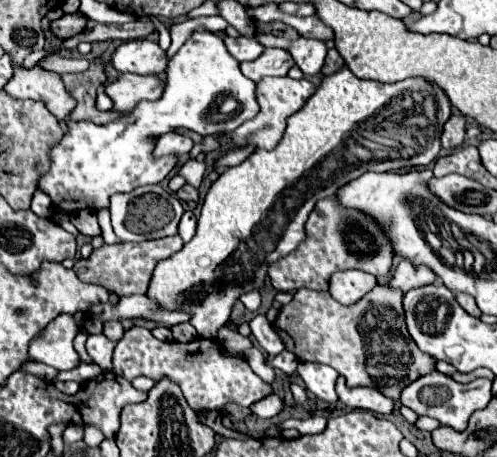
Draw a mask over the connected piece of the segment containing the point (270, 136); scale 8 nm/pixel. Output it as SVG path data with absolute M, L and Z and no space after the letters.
M284 76L284 78L262 78L262 82L256 86L256 102L260 106L260 112L252 120L248 120L240 128L236 128L234 132L226 132L226 136L222 138L222 144L226 144L226 142L234 142L236 146L254 144L256 148L272 150L284 136L288 116L298 112L306 104L306 100L314 94L314 90L316 90L316 86L304 78L302 80L292 80L288 76Z

